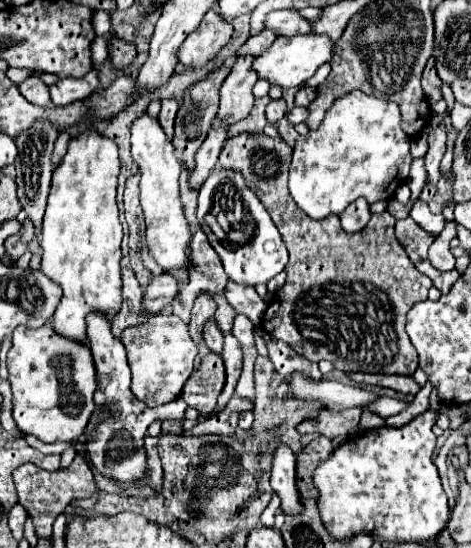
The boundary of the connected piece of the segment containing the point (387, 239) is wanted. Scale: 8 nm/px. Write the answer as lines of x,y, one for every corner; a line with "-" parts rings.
242,133
226,141
218,159
218,165
222,169
242,173
246,185
250,185
250,189
258,195
262,205
272,215
272,221
278,227
290,253
290,261
284,269
288,273
288,279
268,305
262,317
262,327
272,337
286,341
298,355
316,363
326,359
344,373
366,371
382,375
414,375
414,371
418,369
418,353
406,337
406,313
418,301
428,299
428,289
432,287
432,281
418,273
412,261
408,261
406,251
394,235
396,219
388,211
372,215
364,231
350,235
342,229
338,215
316,221
310,219
302,209
298,209
288,193
290,157
292,149
280,137
272,139
268,135

